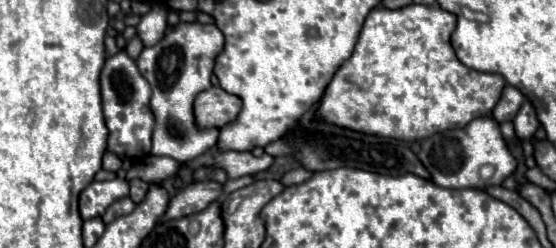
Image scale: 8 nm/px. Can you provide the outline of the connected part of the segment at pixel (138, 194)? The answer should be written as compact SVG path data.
M130 180L130 198L138 204L144 196L146 196L146 192L148 192L148 182L144 182L144 180Z

